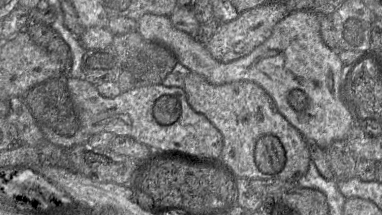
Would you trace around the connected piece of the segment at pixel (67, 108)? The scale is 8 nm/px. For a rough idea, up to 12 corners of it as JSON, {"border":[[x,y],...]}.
{"border":[[63,78],[24,94],[39,126],[73,136],[80,122]]}

